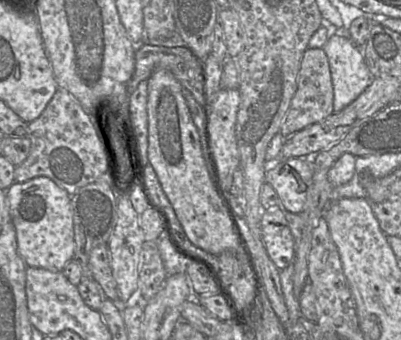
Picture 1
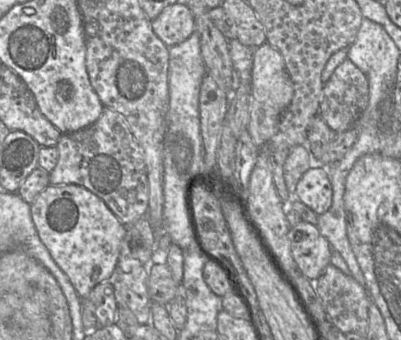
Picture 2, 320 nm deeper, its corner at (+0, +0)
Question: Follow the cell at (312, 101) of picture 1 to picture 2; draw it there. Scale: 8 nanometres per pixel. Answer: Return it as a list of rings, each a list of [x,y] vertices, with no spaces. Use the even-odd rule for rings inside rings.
[[[345,59],[324,83],[318,114],[335,133],[351,129],[369,98],[368,80],[350,60]]]

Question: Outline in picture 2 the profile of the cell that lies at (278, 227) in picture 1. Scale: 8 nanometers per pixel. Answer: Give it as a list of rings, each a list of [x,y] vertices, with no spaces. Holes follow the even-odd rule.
[[[301,221],[289,230],[292,257],[300,273],[316,280],[330,264],[332,248],[317,226]]]

